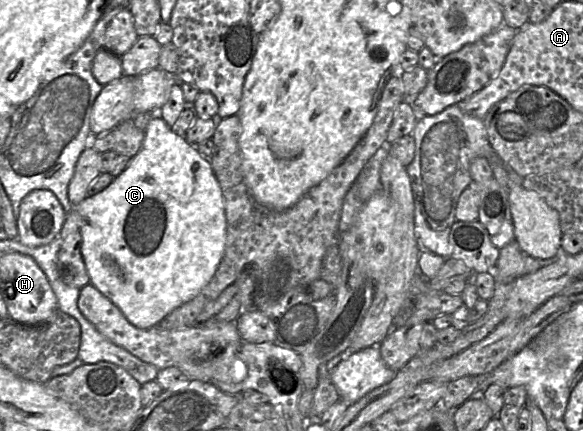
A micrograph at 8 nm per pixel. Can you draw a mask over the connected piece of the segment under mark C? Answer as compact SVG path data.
M154 115L149 121L145 129L141 149L131 158L125 170L118 177L114 178L104 191L92 197L85 198L81 203L73 206L73 208L79 213L82 219L81 254L90 284L118 307L125 318L137 328L147 329L158 325L174 309L197 296L214 276L224 255L227 239L224 197L211 167L210 160L202 157L195 145L189 143L183 134L171 128L159 115Z

